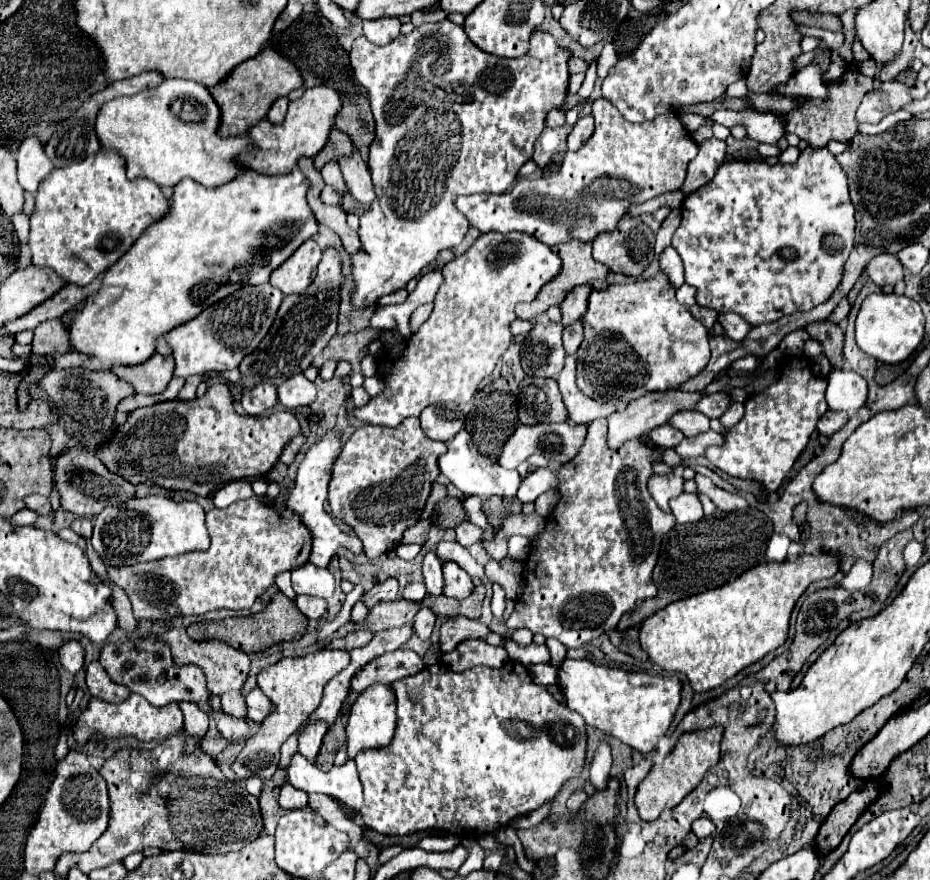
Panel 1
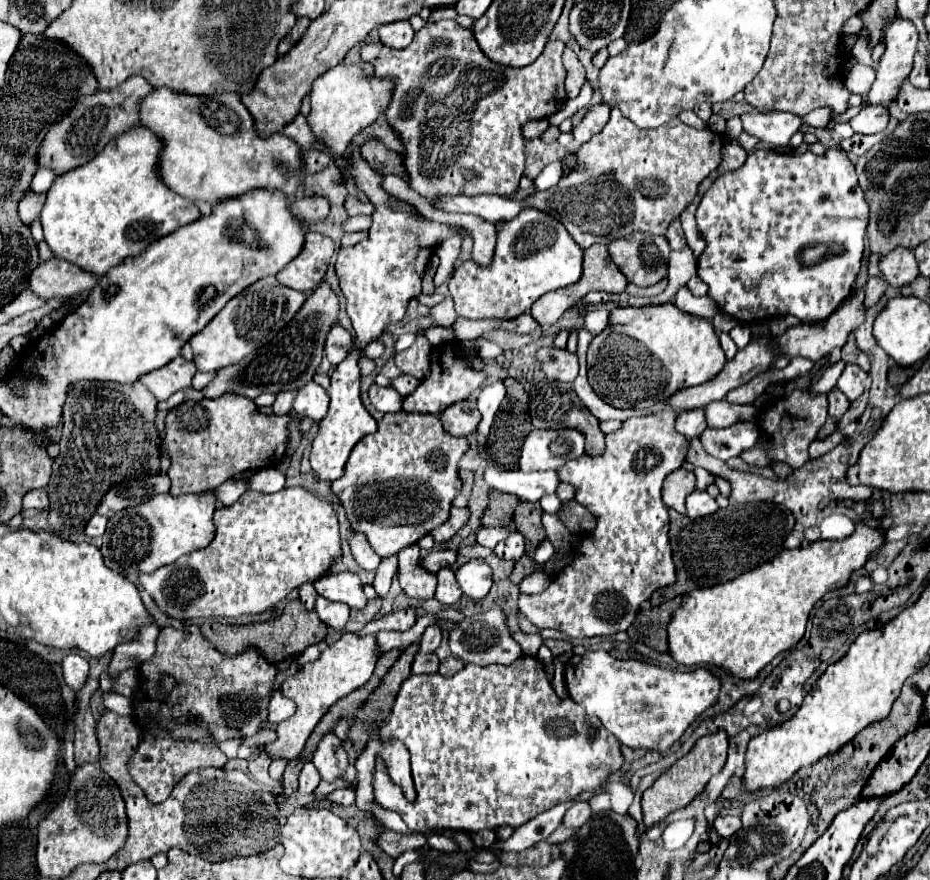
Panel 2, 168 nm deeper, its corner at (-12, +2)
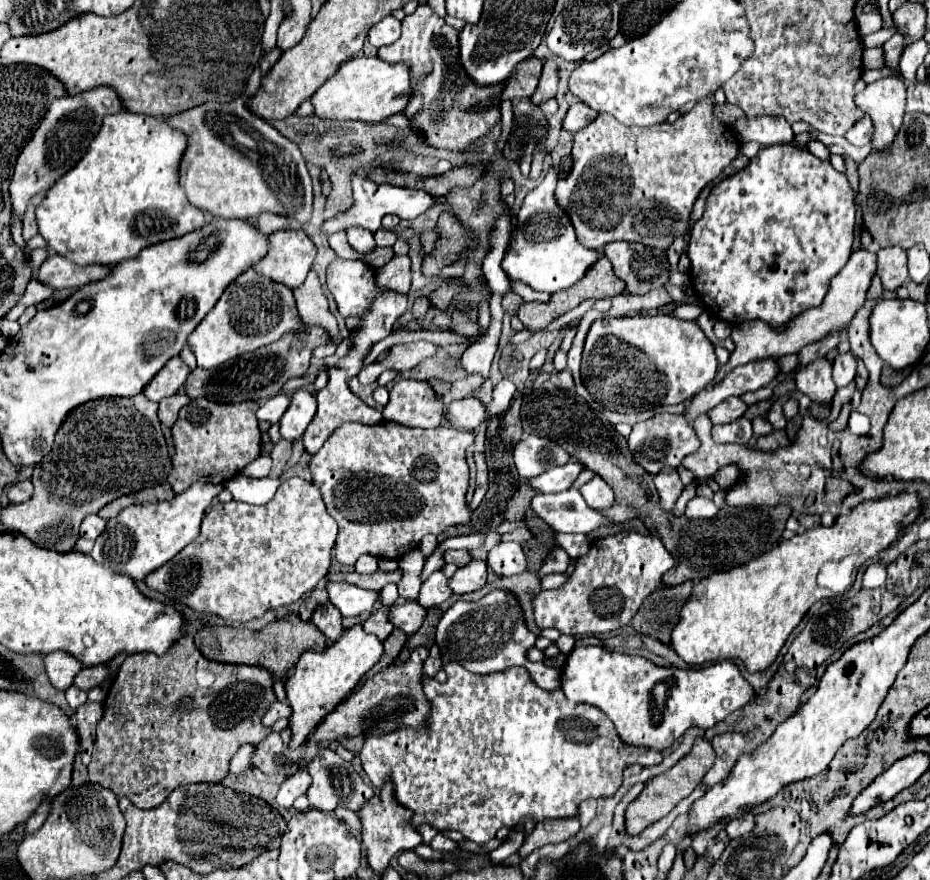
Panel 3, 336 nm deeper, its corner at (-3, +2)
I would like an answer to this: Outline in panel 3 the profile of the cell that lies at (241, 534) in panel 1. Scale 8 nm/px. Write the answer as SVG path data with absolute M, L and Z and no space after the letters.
M294 476L280 484L276 496L268 504L250 506L234 500L228 504L214 504L204 514L200 536L170 562L150 572L144 582L148 588L190 606L196 612L216 614L232 622L248 622L268 610L296 602L328 576L336 532L336 520L328 514L320 490L316 490L314 484Z

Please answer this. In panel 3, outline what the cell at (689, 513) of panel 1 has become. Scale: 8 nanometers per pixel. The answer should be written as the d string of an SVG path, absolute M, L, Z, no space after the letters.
M694 496L688 504L686 504L686 518L712 518L718 512L718 508L714 506L712 500L702 498L702 496Z

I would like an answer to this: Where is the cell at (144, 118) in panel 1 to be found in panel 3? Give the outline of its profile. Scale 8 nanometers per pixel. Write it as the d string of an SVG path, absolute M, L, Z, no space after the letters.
M244 98L232 100L232 110L230 104L204 102L192 110L184 110L184 114L168 116L164 122L188 136L188 148L178 168L178 182L184 188L190 204L222 218L256 218L262 212L274 212L296 224L310 220L312 178L300 148L280 134L272 124L246 110Z

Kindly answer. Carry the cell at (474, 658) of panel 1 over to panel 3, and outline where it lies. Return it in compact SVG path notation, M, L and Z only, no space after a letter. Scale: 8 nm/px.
M494 590L478 602L456 602L452 604L438 622L436 644L450 662L458 662L470 672L490 674L510 666L524 666L536 684L544 690L560 688L560 672L526 660L526 650L534 646L536 636L524 626L522 610L518 602L504 590Z

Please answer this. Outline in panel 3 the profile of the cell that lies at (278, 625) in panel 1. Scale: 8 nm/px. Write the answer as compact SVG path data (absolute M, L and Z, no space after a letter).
M290 612L290 620L276 620L272 624L266 624L264 630L260 632L248 632L244 636L236 636L234 628L228 626L204 626L194 634L196 648L208 658L216 662L228 662L228 664L252 664L252 666L262 666L268 672L276 676L286 676L298 662L298 658L308 652L322 652L326 648L326 638L316 630L312 622L300 620L296 612Z

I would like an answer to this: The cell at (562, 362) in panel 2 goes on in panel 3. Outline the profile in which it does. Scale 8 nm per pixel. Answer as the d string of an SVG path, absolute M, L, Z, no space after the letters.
M568 368L562 370L562 372L554 372L554 374L550 376L550 380L552 380L552 384L558 386L558 388L566 388L566 390L574 388L574 382L572 382L572 376L570 376L570 370L568 370Z

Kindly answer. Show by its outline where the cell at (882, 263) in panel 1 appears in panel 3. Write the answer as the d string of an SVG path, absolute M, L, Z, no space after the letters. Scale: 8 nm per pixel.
M900 246L878 250L878 270L876 274L882 280L884 290L896 290L908 282L906 268L906 250Z

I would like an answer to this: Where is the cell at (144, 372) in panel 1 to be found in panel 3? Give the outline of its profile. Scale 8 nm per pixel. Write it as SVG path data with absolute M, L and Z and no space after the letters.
M170 358L160 370L160 374L156 374L156 378L152 378L152 382L148 382L148 386L142 392L148 400L160 402L162 398L176 394L178 388L186 382L188 374L190 368L180 358Z

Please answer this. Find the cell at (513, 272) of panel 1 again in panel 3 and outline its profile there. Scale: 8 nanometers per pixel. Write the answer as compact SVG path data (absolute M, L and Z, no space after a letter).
M550 166L544 180L528 192L522 208L518 210L518 224L514 230L512 246L506 250L502 270L510 282L524 282L532 290L554 294L576 284L586 270L600 258L596 250L588 250L576 242L576 232L564 210L554 200L554 188L558 182L556 168Z

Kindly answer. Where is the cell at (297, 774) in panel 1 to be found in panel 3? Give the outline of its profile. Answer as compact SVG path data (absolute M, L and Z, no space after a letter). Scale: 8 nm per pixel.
M300 770L294 776L286 778L286 782L280 786L280 792L276 796L276 802L280 806L284 806L284 808L290 808L300 794L306 794L306 790L310 786L310 780L312 778L310 778L308 770Z

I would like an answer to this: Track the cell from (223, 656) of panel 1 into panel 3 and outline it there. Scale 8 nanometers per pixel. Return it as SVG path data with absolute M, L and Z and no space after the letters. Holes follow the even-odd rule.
M188 634L180 636L180 640L166 650L158 666L124 666L120 668L120 678L146 680L114 682L110 686L88 772L92 782L110 788L116 796L126 796L138 808L156 808L178 784L220 782L228 774L228 760L242 744L258 744L272 732L260 722L270 704L276 702L272 674L260 666L206 660ZM206 700L210 706L204 710L202 702Z

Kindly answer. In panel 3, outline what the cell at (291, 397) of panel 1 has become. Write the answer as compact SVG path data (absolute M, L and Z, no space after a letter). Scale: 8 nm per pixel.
M300 388L292 394L290 406L280 420L280 434L286 440L298 440L316 414L316 396L306 388Z

